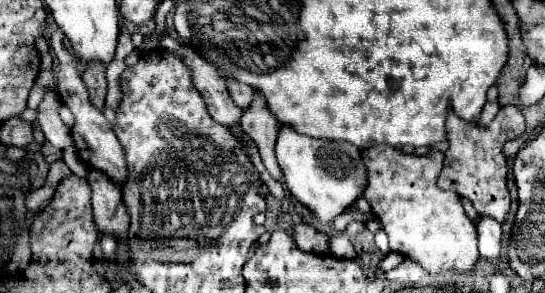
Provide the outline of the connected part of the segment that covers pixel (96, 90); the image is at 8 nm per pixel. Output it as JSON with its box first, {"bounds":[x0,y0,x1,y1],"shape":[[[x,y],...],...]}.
{"bounds":[82,65,108,109],"shape":[[[88,65],[82,73],[82,79],[88,87],[88,93],[90,93],[90,99],[92,103],[102,109],[104,107],[104,97],[106,97],[106,67],[108,65]]]}

